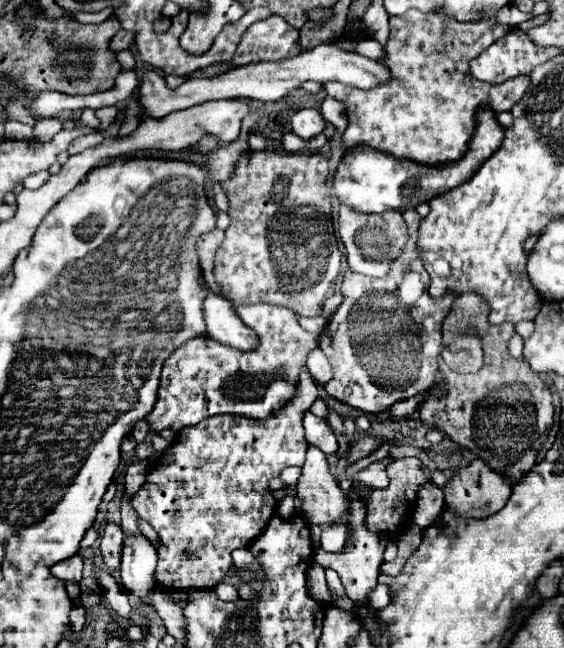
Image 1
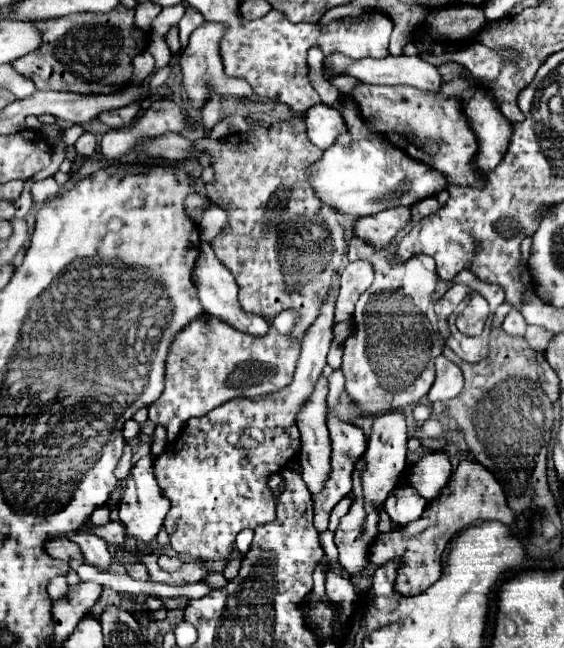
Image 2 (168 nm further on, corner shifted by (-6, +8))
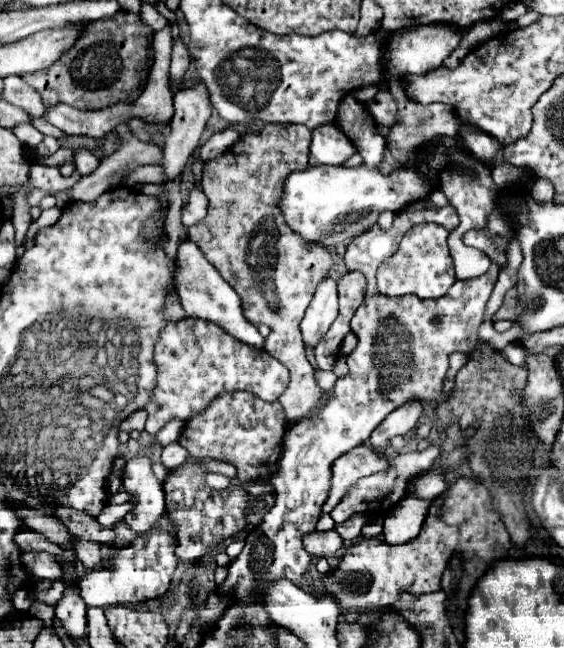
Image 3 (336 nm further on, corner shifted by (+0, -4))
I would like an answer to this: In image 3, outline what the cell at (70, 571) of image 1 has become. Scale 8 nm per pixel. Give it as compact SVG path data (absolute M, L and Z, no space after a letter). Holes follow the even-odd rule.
M22 530L16 536L16 544L20 546L22 552L48 552L52 554L56 560L62 560L62 550L56 544L50 544L42 534L34 532L34 530Z

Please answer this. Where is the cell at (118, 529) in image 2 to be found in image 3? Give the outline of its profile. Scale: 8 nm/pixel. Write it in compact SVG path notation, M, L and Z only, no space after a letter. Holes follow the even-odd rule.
M56 508L56 516L64 522L68 532L78 540L92 540L104 546L114 544L114 530L102 528L96 518L86 516L86 512L74 512L72 508Z

